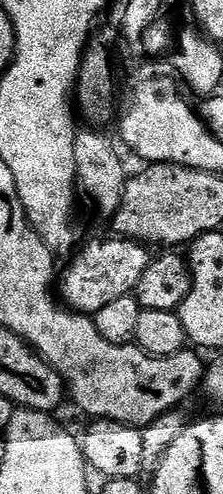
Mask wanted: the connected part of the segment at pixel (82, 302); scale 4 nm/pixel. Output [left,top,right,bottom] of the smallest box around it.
[57,237,153,317]

